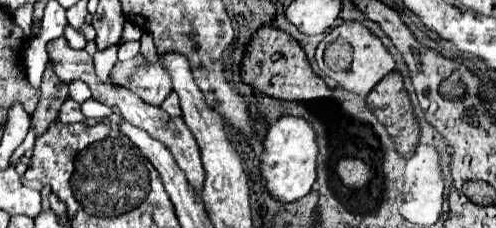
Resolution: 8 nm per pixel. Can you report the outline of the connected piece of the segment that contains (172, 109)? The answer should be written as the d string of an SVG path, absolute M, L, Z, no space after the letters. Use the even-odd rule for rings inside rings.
M172 91L172 93L170 93L170 95L168 95L166 99L164 99L164 103L162 103L160 107L162 107L162 109L164 109L166 113L168 113L168 115L172 115L172 117L174 117L174 115L180 115L180 105L178 105L178 95L176 95L176 93Z

